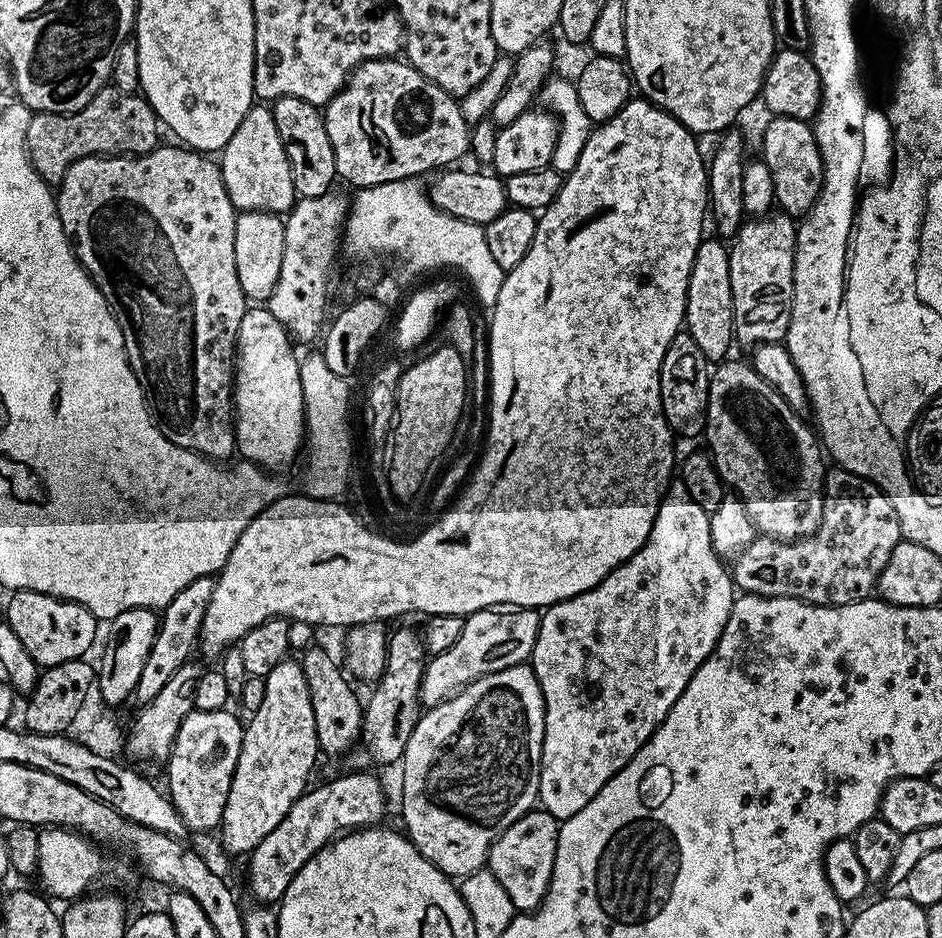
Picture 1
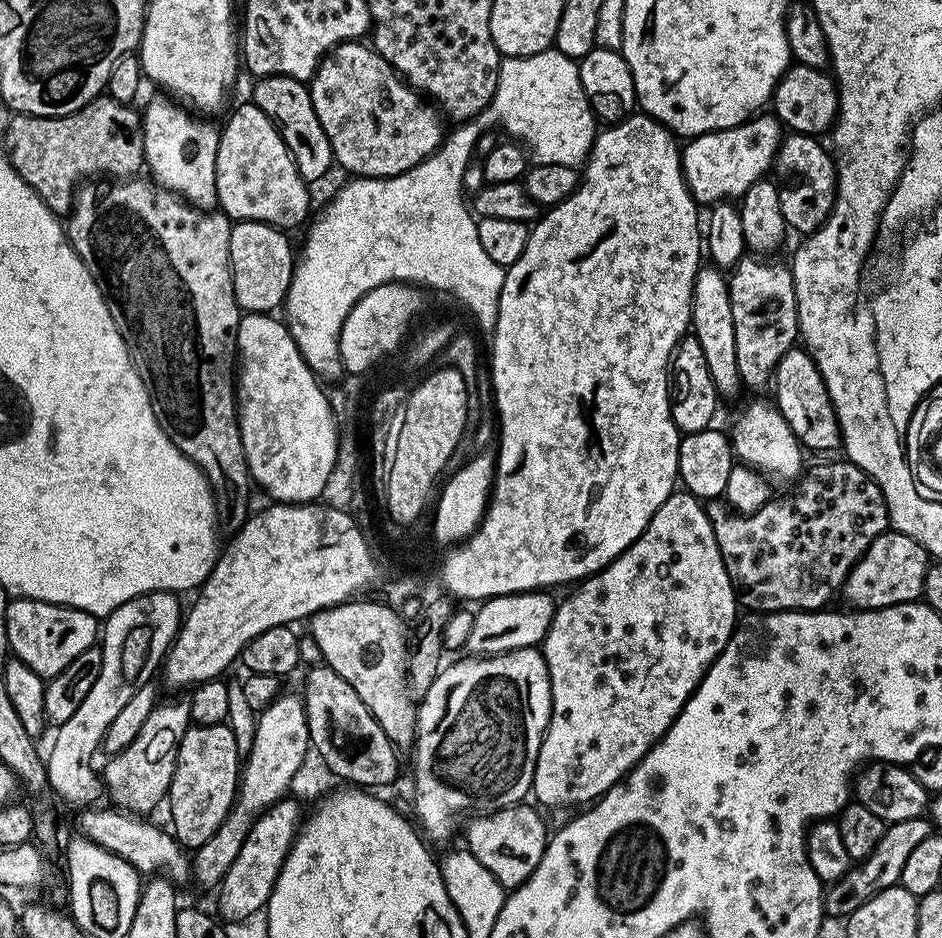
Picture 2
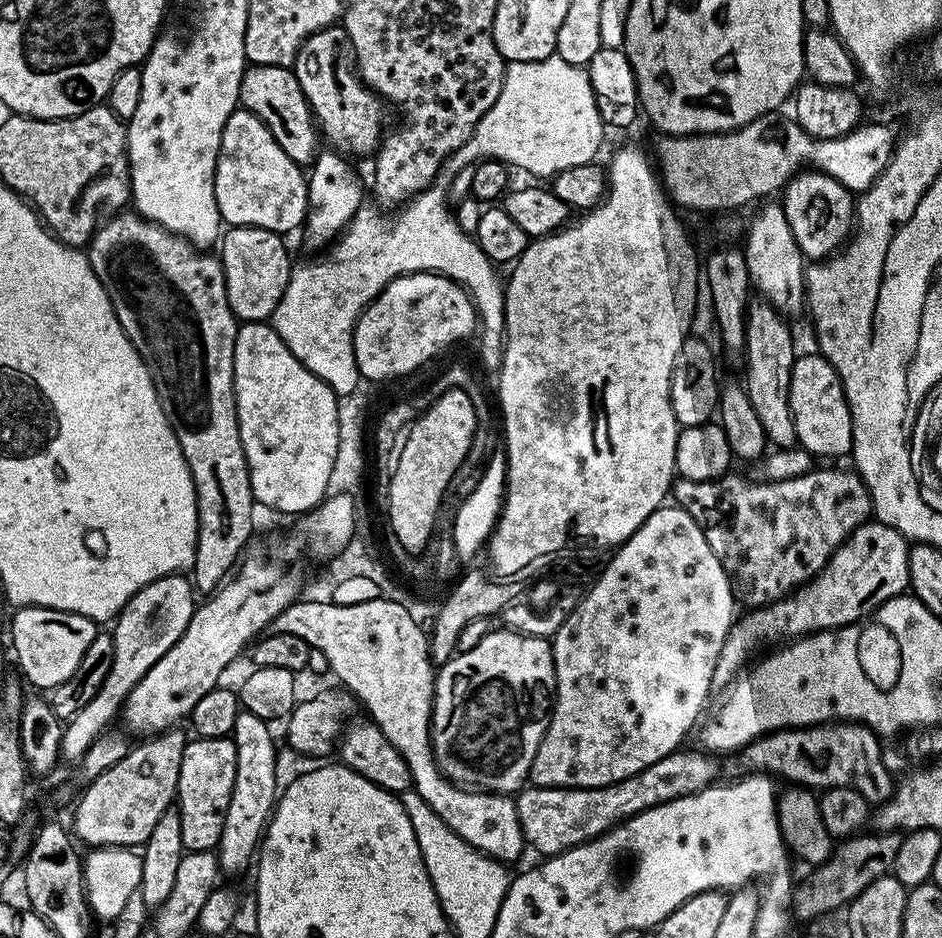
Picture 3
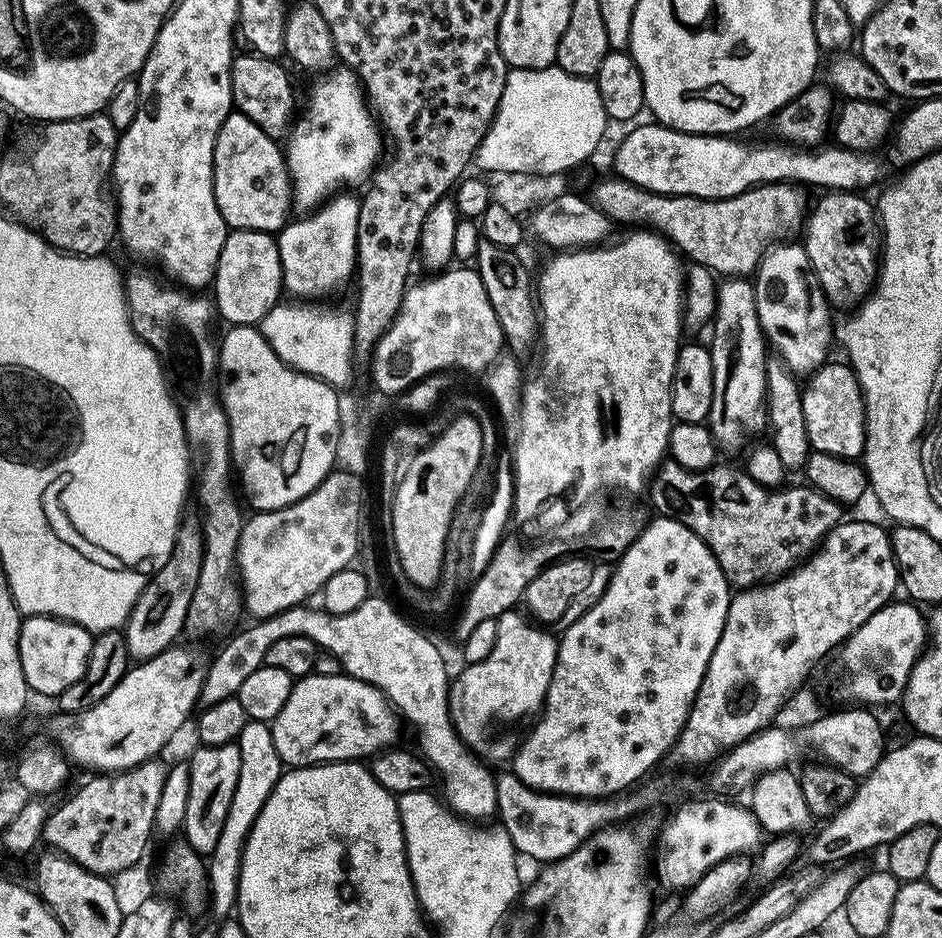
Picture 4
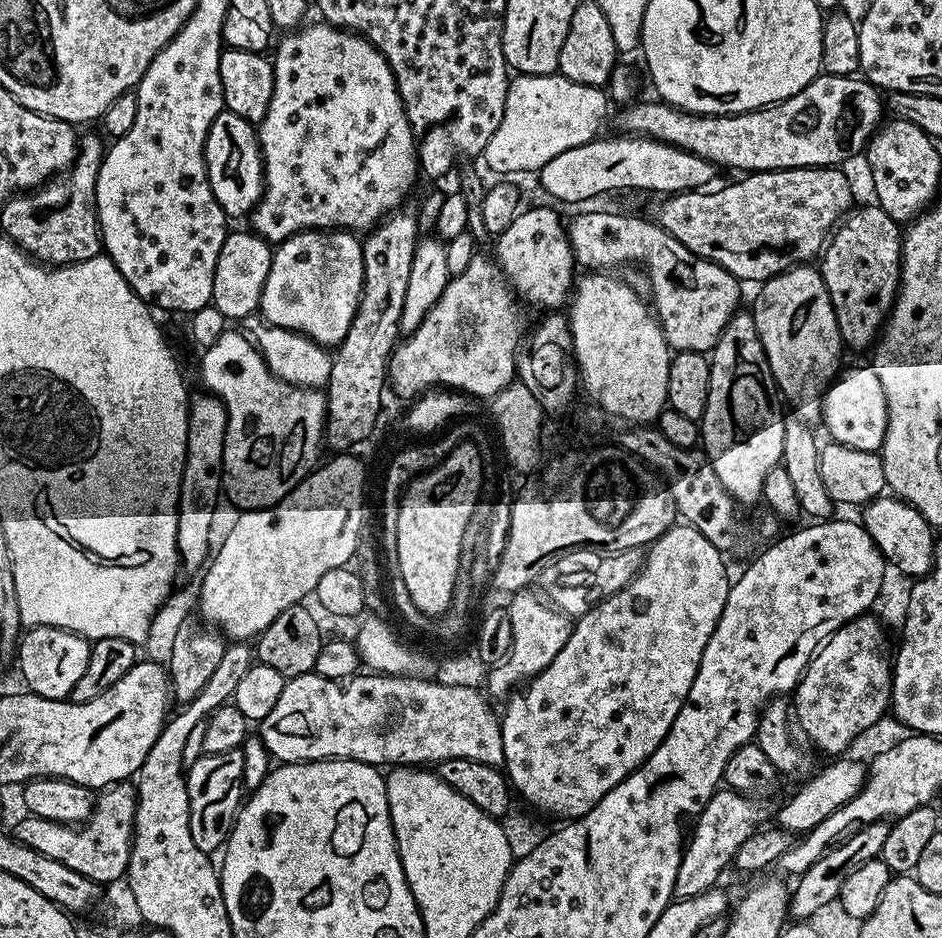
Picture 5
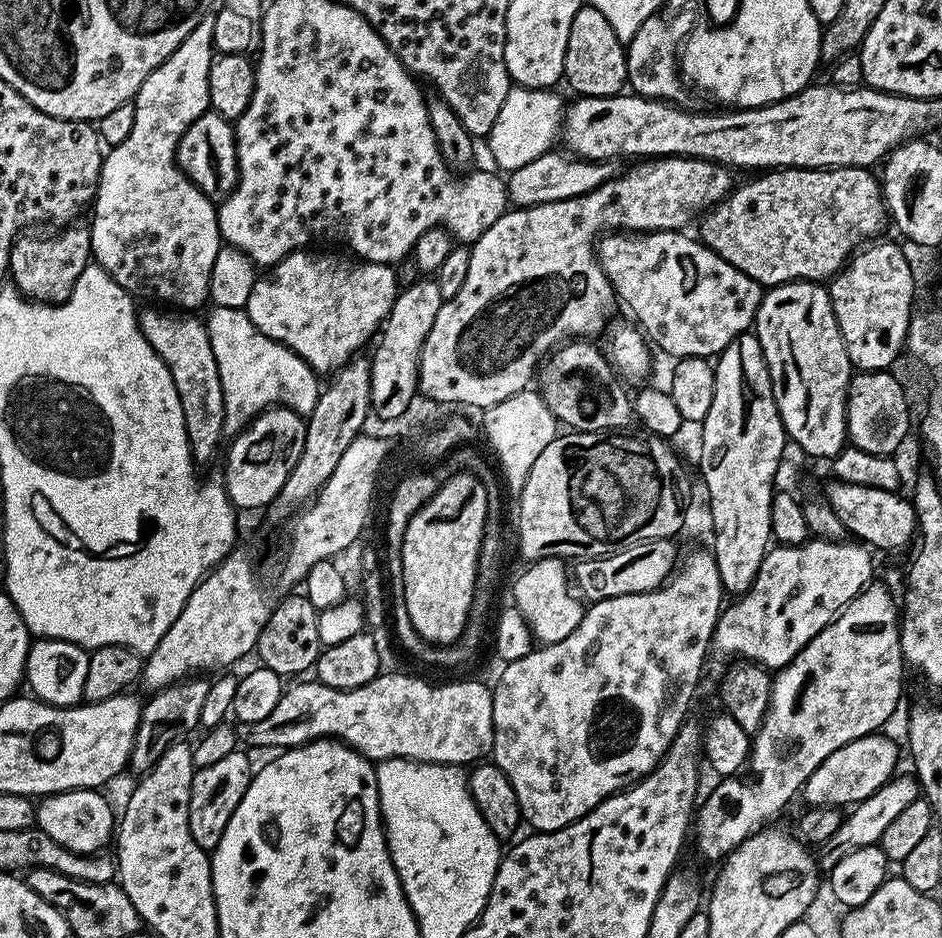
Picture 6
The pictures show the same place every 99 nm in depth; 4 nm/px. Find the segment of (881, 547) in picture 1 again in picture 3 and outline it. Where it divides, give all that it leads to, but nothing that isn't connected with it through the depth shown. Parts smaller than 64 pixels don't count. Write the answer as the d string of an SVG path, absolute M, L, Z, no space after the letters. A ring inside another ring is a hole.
M819 468L793 480L773 484L733 474L706 482L680 478L673 483L670 496L675 507L686 510L686 514L698 522L702 534L706 534L706 542L710 542L710 550L714 550L732 581L733 597L739 603L741 600L745 609L765 608L767 604L792 595L800 585L813 580L827 566L830 557L854 530L858 530L858 526L869 523L873 515L872 499L859 475L852 470Z

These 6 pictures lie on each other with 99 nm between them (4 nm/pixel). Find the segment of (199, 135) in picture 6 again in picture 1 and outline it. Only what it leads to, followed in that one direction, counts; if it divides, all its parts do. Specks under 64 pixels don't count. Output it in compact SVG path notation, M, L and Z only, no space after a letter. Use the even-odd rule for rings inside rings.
M254 106L249 110L238 130L234 130L234 138L230 138L219 153L218 163L226 194L230 194L230 202L240 212L291 212L298 197L278 126L274 126L271 107Z

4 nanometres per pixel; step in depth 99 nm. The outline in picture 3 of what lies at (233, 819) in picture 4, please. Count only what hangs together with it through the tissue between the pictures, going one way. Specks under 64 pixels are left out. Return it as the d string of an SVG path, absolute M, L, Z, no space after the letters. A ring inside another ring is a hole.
M242 710L231 734L236 752L234 790L226 810L222 838L216 847L217 864L225 877L251 865L278 799L275 792L278 746L274 744L269 728L267 721Z

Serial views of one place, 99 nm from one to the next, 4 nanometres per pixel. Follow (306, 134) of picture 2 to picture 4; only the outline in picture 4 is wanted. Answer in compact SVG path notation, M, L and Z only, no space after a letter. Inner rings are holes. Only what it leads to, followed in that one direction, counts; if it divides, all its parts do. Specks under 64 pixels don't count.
M237 55L232 62L230 82L232 83L232 103L235 111L240 112L246 118L250 118L250 122L258 125L270 139L277 142L283 141L294 123L292 107L295 106L296 100L292 97L292 80L288 77L287 70L279 64L281 62L279 59L271 56L247 55Z

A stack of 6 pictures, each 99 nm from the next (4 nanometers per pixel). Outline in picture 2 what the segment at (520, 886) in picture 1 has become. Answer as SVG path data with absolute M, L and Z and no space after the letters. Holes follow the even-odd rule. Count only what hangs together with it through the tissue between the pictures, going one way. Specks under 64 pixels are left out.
M528 802L513 804L511 808L499 808L496 812L480 814L469 819L472 821L468 824L467 851L472 852L474 858L478 858L478 862L482 862L482 866L486 866L486 870L490 870L490 874L494 874L496 881L506 890L522 886L530 878L530 874L538 870L538 862L542 862L542 854L550 839L550 828L544 825L543 818L535 812L537 809L529 804Z

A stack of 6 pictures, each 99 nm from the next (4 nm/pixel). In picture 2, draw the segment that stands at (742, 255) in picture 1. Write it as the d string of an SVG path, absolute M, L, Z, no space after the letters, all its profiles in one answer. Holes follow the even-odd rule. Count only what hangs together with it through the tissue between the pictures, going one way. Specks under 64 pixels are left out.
M745 254L731 269L728 276L728 293L730 294L730 310L734 314L734 343L738 346L738 374L740 383L752 394L760 394L764 387L773 383L778 362L782 362L782 354L797 347L798 302L792 281L792 269L787 263L779 264L776 258L765 258L760 254Z

